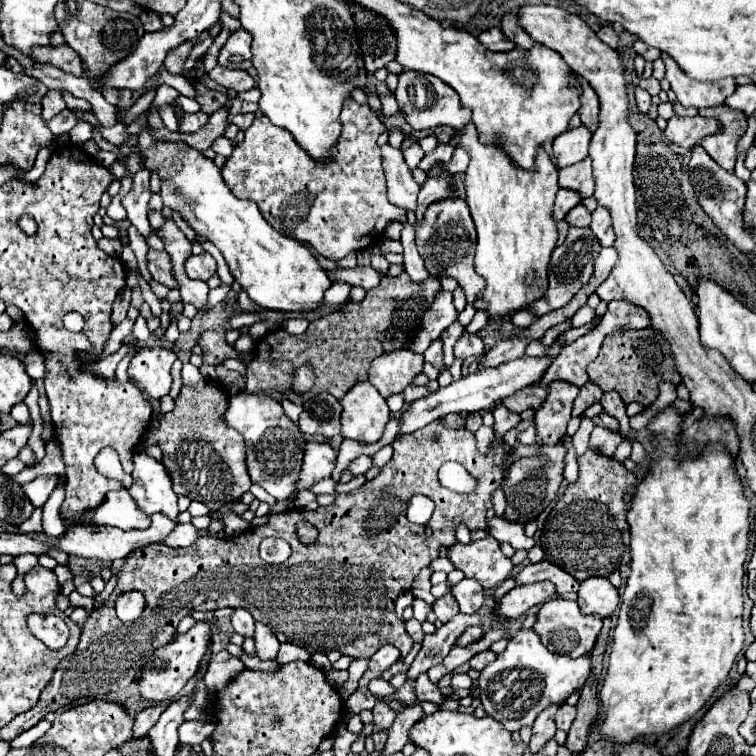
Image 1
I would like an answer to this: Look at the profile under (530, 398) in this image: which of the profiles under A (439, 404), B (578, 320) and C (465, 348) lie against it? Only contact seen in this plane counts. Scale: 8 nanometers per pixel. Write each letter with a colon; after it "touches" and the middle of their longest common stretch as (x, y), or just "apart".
A: touches (517, 390)
B: apart
C: apart

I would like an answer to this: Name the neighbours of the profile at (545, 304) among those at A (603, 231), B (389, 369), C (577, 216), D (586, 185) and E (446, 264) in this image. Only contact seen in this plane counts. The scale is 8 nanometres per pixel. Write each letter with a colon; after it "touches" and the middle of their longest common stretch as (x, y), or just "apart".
A: touches (595, 236)
B: apart
C: touches (578, 226)
D: apart
E: apart

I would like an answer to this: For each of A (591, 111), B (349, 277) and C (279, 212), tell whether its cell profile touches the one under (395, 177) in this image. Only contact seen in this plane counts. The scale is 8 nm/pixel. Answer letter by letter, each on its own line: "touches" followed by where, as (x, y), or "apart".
A: apart
B: apart
C: touches (386, 185)

